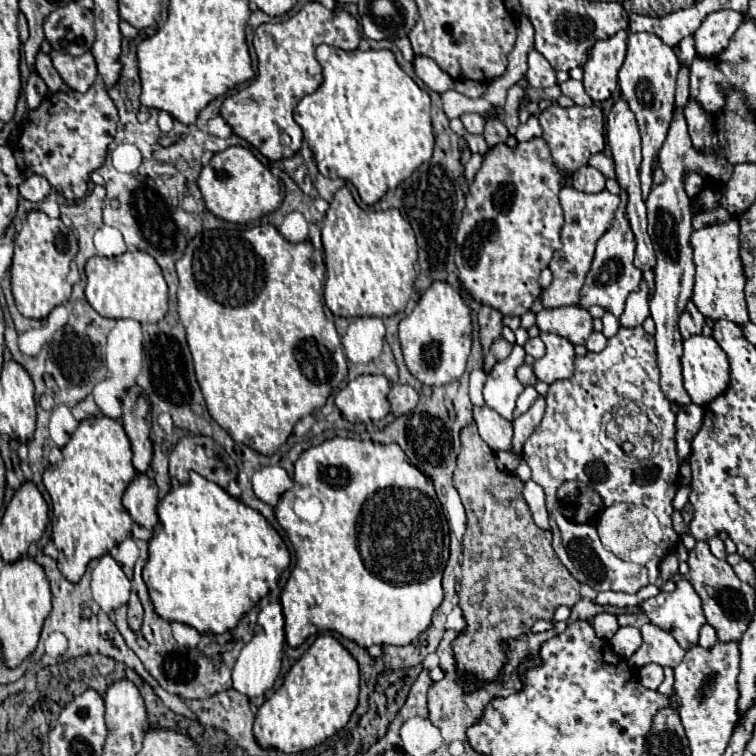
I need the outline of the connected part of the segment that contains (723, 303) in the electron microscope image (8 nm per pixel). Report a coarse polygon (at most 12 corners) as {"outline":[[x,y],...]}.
{"outline":[[739,223],[691,233],[693,303],[711,321],[749,321]]}

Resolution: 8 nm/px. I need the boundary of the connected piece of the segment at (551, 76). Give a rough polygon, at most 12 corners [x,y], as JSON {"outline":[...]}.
{"outline":[[529,53],[527,81],[531,87],[557,83],[555,69],[539,53]]}

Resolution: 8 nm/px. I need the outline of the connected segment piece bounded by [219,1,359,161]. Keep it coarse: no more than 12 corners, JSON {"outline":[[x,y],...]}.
{"outline":[[311,1],[259,25],[251,85],[219,113],[269,161],[293,157],[293,109],[323,83],[321,43],[357,49],[357,21]]}

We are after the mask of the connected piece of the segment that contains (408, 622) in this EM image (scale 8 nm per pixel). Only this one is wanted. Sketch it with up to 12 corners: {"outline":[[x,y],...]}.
{"outline":[[335,437],[275,517],[285,643],[409,645],[449,527],[399,445]]}

